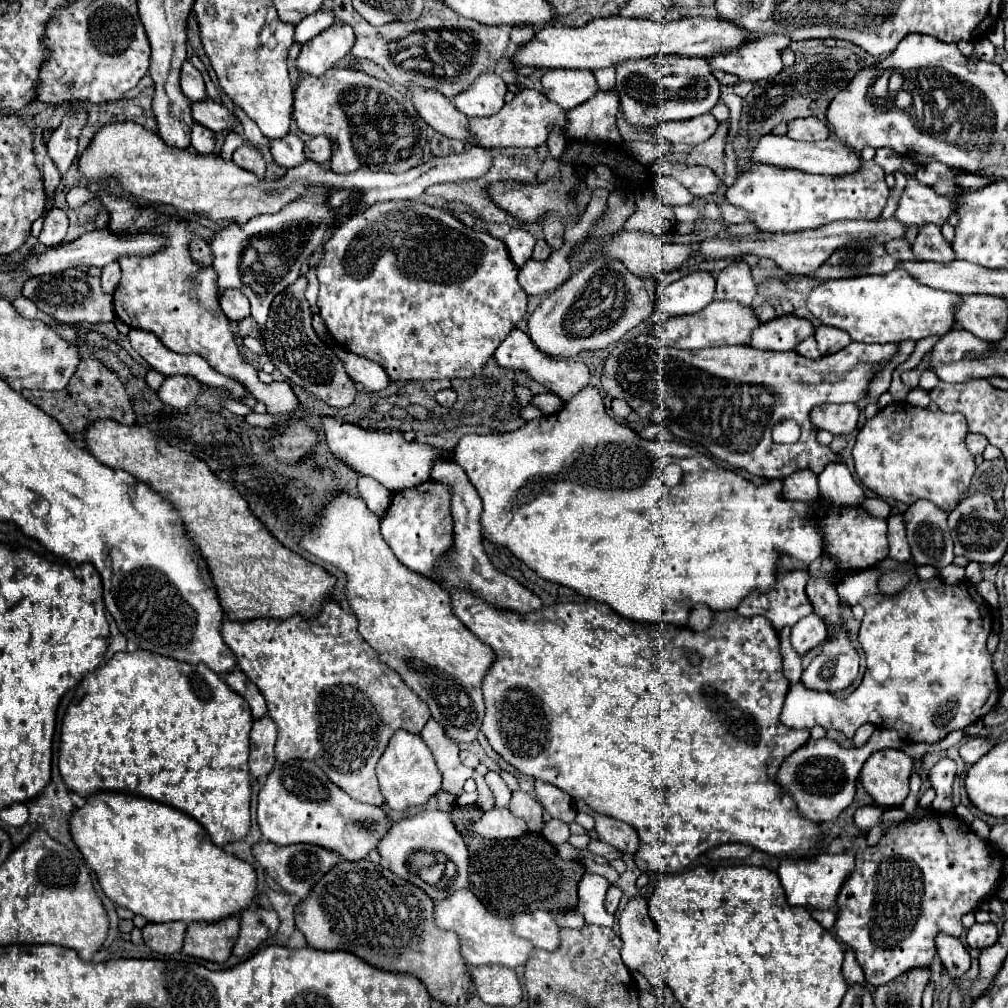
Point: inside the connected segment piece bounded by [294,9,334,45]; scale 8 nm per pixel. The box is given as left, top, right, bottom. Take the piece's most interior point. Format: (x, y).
(311, 26)

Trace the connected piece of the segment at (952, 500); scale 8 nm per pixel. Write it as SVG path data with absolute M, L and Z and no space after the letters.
M894 401L884 409L880 409L858 431L852 449L856 477L866 489L872 489L872 493L876 493L882 499L896 499L906 505L912 505L920 499L928 499L936 503L940 509L944 509L946 513L950 513L956 507L956 503L964 497L976 469L974 455L970 455L964 443L966 435L968 435L966 419L960 413L928 411L928 409L912 407L906 401Z

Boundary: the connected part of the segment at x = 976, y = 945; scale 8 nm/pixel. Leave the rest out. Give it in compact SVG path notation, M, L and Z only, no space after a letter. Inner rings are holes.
M974 923L968 929L968 945L972 949L984 949L984 947L992 947L998 941L998 929L994 923Z

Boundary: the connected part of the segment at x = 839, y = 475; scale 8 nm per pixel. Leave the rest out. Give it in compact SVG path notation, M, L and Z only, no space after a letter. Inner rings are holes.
M843 462L829 463L824 471L818 475L820 483L820 499L836 503L836 505L862 505L864 503L864 489L860 483L854 481L852 473Z

